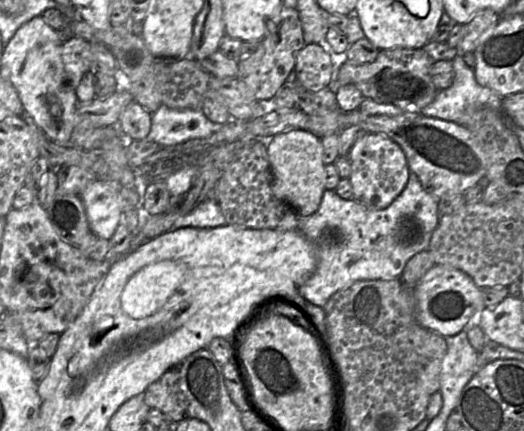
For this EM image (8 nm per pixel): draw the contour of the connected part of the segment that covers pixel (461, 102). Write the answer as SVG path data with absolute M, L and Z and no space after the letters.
M457 54L453 60L455 72L453 84L439 90L435 99L421 109L420 114L426 117L467 124L469 116L477 109L488 107L501 112L503 96L481 86L475 79L474 71Z

